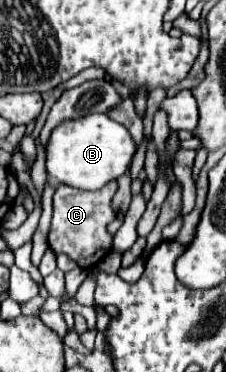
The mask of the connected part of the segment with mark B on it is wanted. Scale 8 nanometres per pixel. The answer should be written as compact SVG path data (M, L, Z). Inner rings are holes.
M91 113L81 119L63 121L59 127L55 127L45 145L45 153L49 179L75 189L97 191L127 171L135 155L135 143L121 123L113 121L109 115Z

